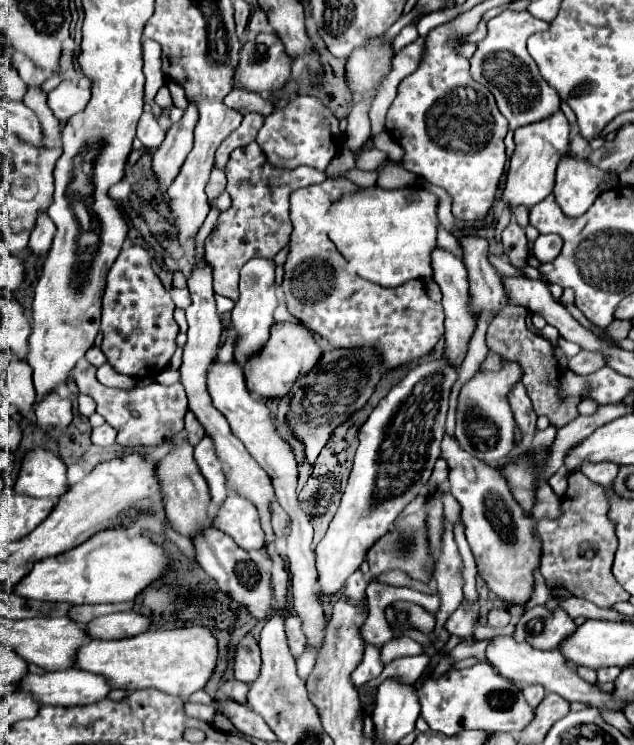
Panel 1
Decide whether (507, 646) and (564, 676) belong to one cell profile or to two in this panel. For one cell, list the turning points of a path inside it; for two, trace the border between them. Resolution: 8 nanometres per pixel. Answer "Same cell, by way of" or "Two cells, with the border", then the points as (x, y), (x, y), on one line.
Same cell, by way of (535, 668)

